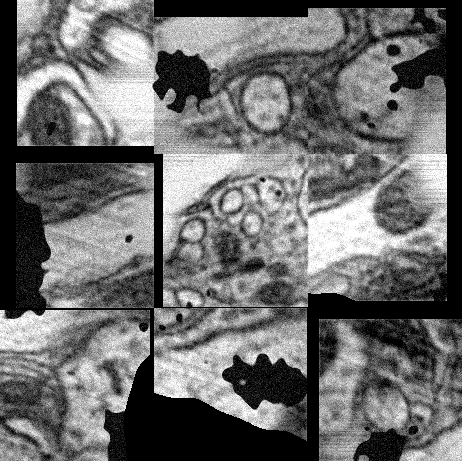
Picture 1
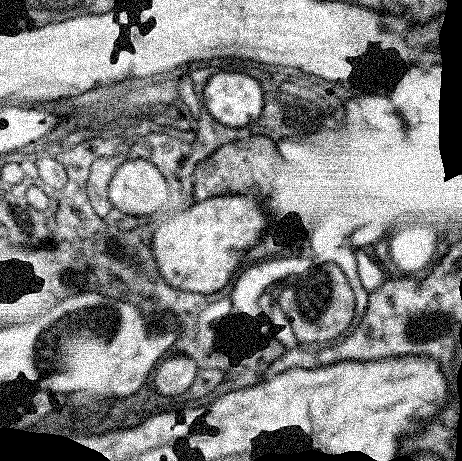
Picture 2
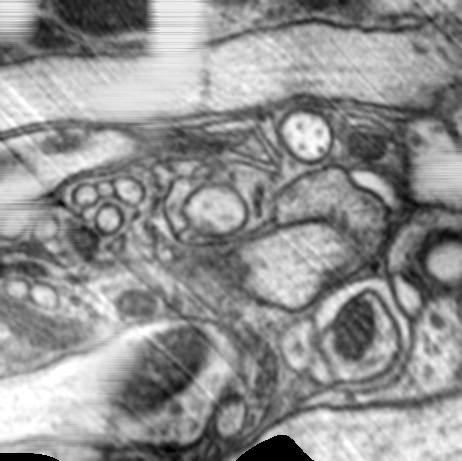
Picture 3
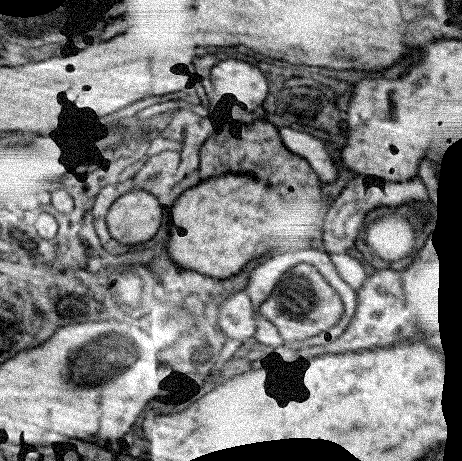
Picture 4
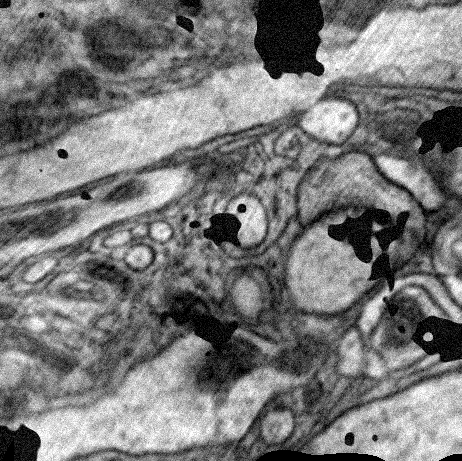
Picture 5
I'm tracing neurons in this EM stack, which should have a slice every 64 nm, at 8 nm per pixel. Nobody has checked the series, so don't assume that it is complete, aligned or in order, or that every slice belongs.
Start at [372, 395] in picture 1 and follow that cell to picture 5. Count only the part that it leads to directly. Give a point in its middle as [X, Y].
[278, 428]

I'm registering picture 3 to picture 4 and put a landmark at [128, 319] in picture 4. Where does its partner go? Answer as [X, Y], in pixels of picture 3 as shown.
[205, 312]

